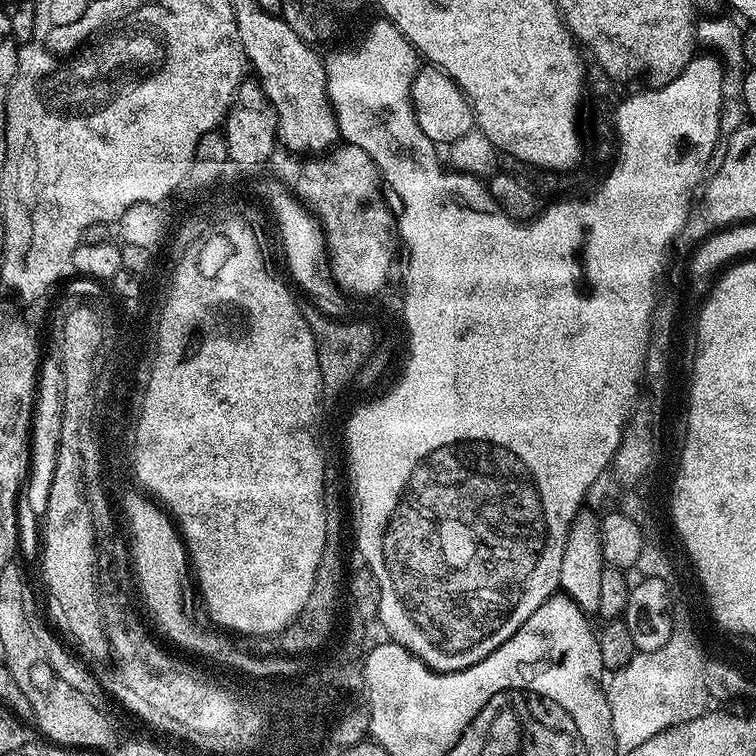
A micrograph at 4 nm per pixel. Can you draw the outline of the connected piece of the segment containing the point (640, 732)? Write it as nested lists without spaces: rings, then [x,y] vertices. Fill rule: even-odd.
[[[680,622],[675,639],[667,641],[666,646],[649,652],[636,652],[628,664],[611,673],[612,681],[607,681],[606,691],[617,753],[626,754],[634,746],[642,746],[644,742],[668,731],[669,728],[677,728],[679,724],[686,724],[704,715],[710,699],[703,677],[706,654],[700,649],[700,642],[702,642],[701,637]]]

